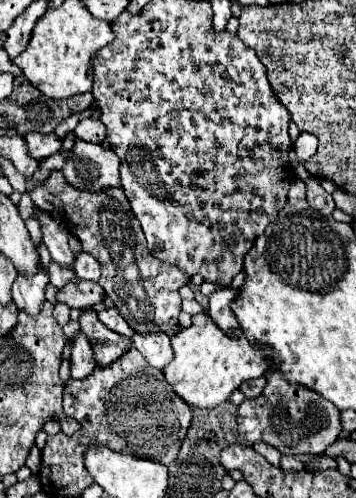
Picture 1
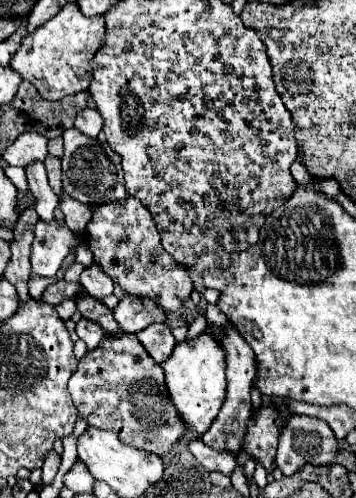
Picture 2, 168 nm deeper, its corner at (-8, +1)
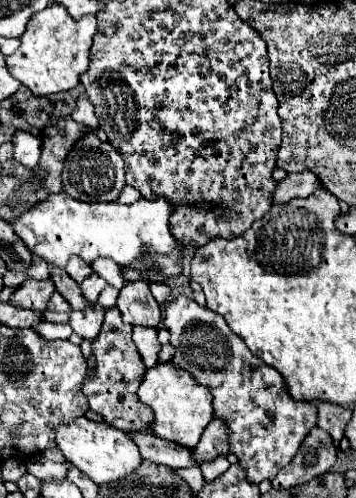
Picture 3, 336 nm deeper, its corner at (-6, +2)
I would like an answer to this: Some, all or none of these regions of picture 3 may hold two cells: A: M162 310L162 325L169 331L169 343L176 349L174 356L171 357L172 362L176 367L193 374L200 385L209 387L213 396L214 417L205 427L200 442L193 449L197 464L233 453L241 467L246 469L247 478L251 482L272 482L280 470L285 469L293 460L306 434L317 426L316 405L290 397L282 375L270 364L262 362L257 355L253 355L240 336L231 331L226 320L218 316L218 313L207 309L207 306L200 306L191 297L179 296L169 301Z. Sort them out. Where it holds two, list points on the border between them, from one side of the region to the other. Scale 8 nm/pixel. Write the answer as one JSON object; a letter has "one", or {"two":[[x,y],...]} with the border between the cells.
{"A":{"two":[[214,417],[220,417],[229,428],[228,447],[230,452]]}}

